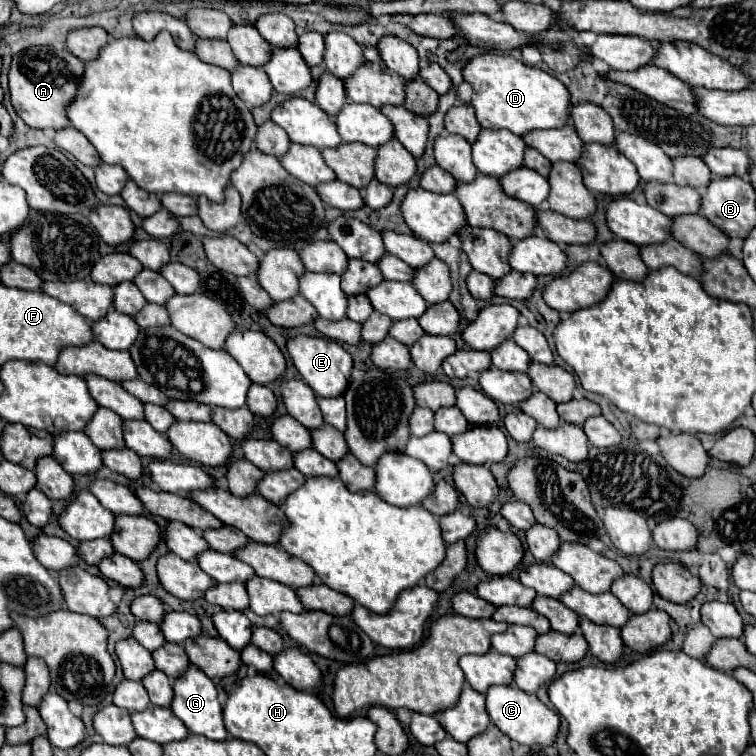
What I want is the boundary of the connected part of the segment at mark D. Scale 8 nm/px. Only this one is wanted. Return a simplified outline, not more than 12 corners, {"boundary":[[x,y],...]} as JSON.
{"boundary":[[510,55],[462,75],[484,129],[524,135],[568,121],[566,87]]}

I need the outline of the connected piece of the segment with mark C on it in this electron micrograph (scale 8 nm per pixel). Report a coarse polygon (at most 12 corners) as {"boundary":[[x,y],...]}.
{"boundary":[[516,685],[486,691],[490,721],[522,745],[552,745],[558,715]]}

